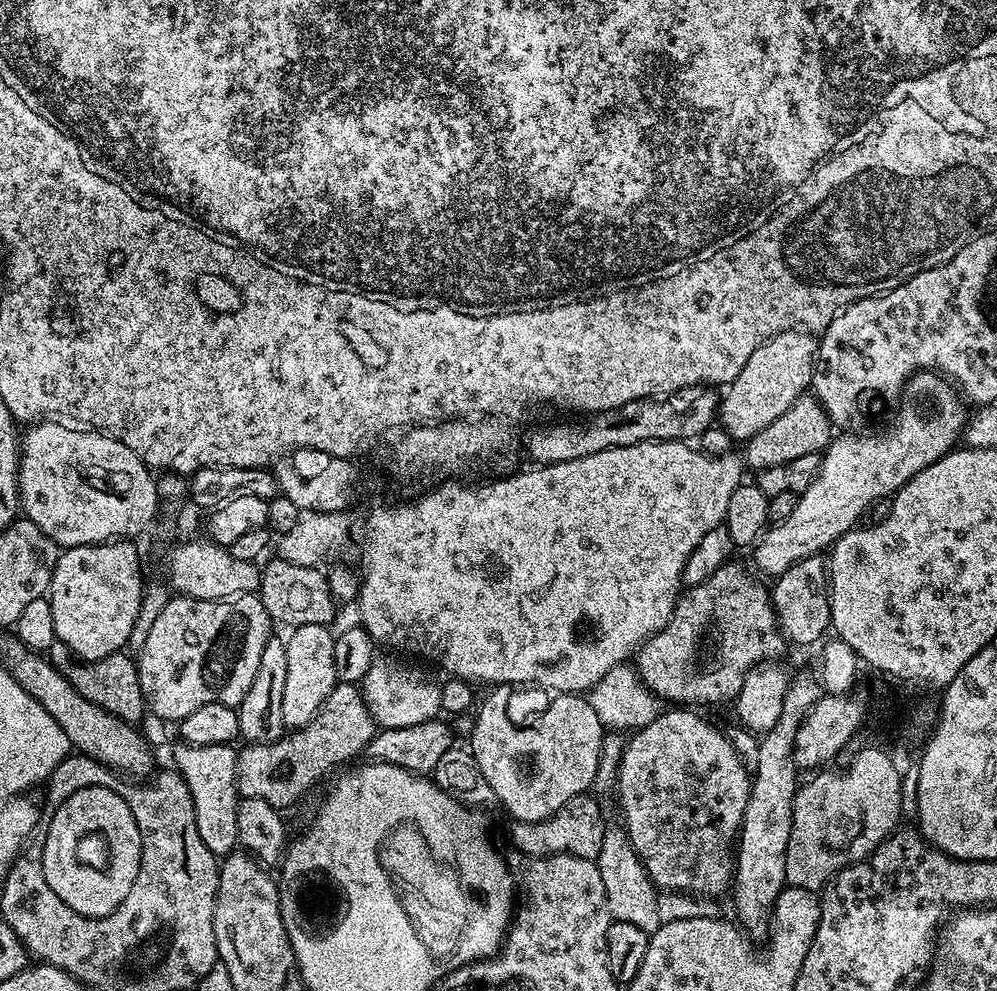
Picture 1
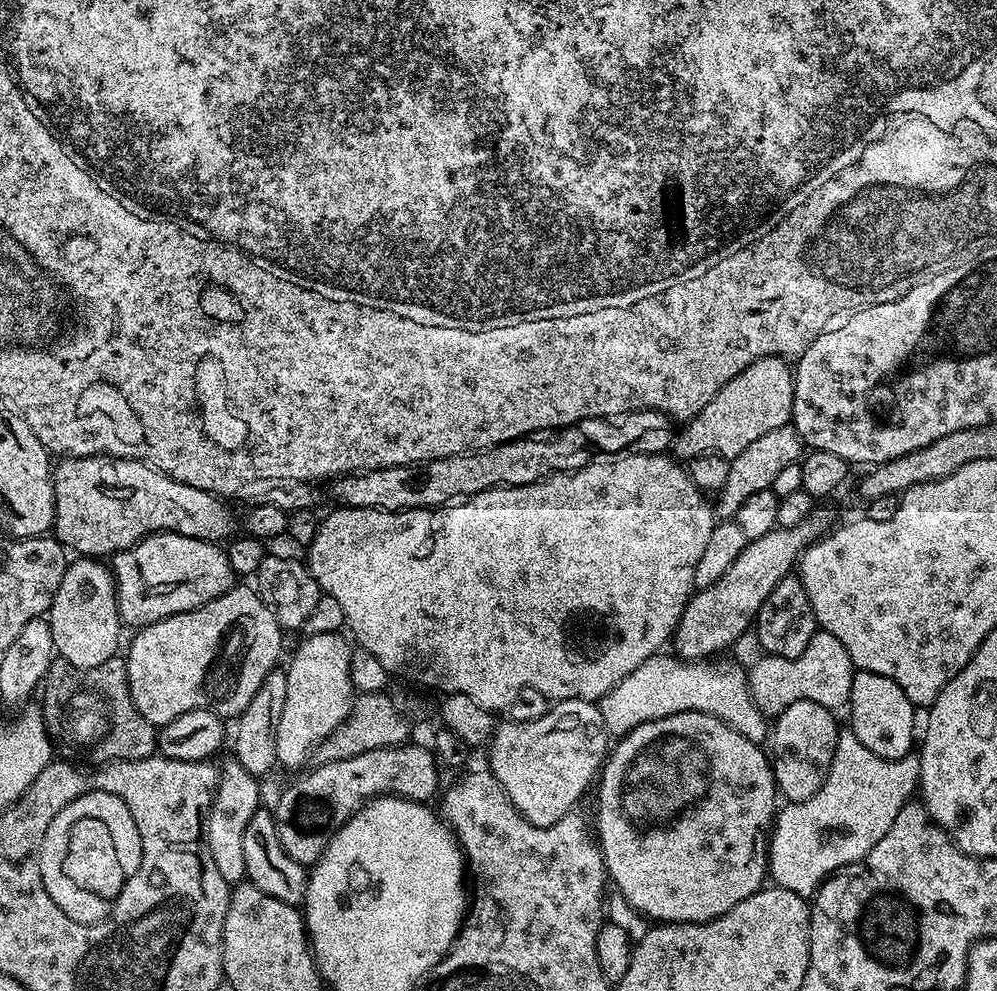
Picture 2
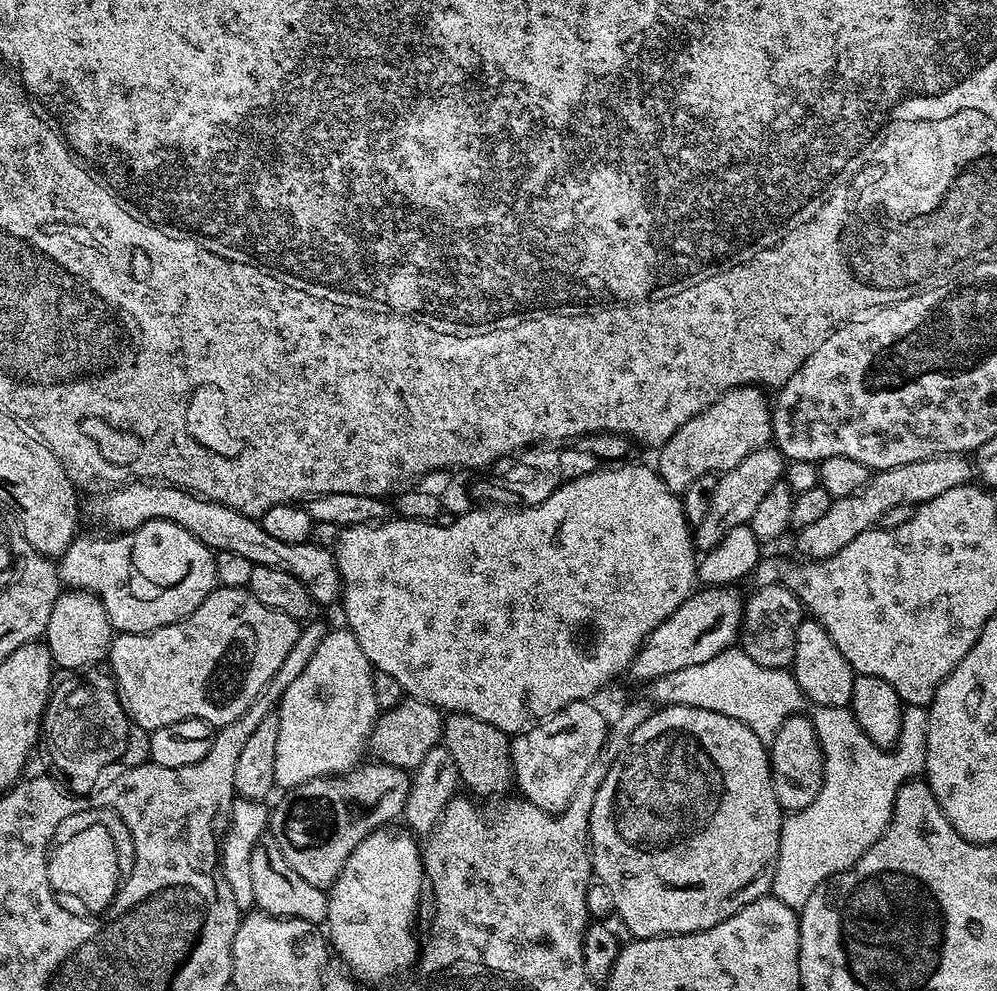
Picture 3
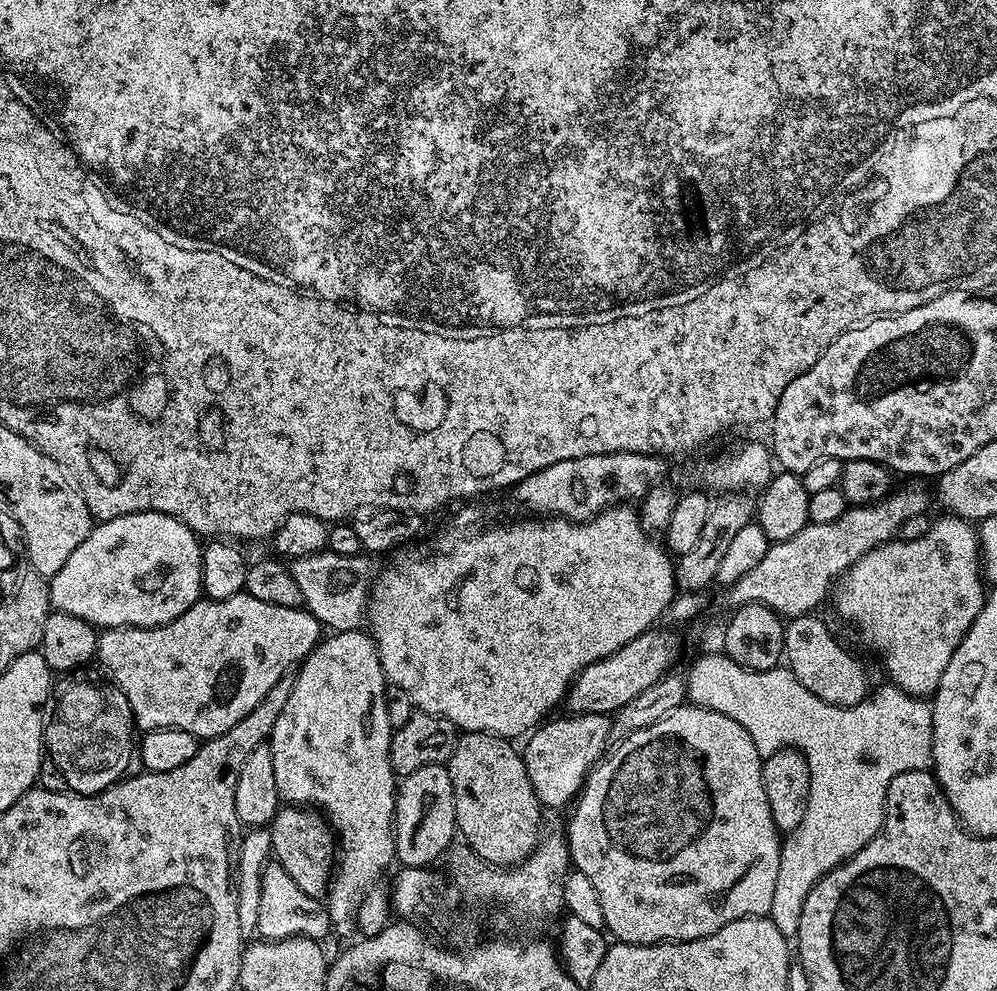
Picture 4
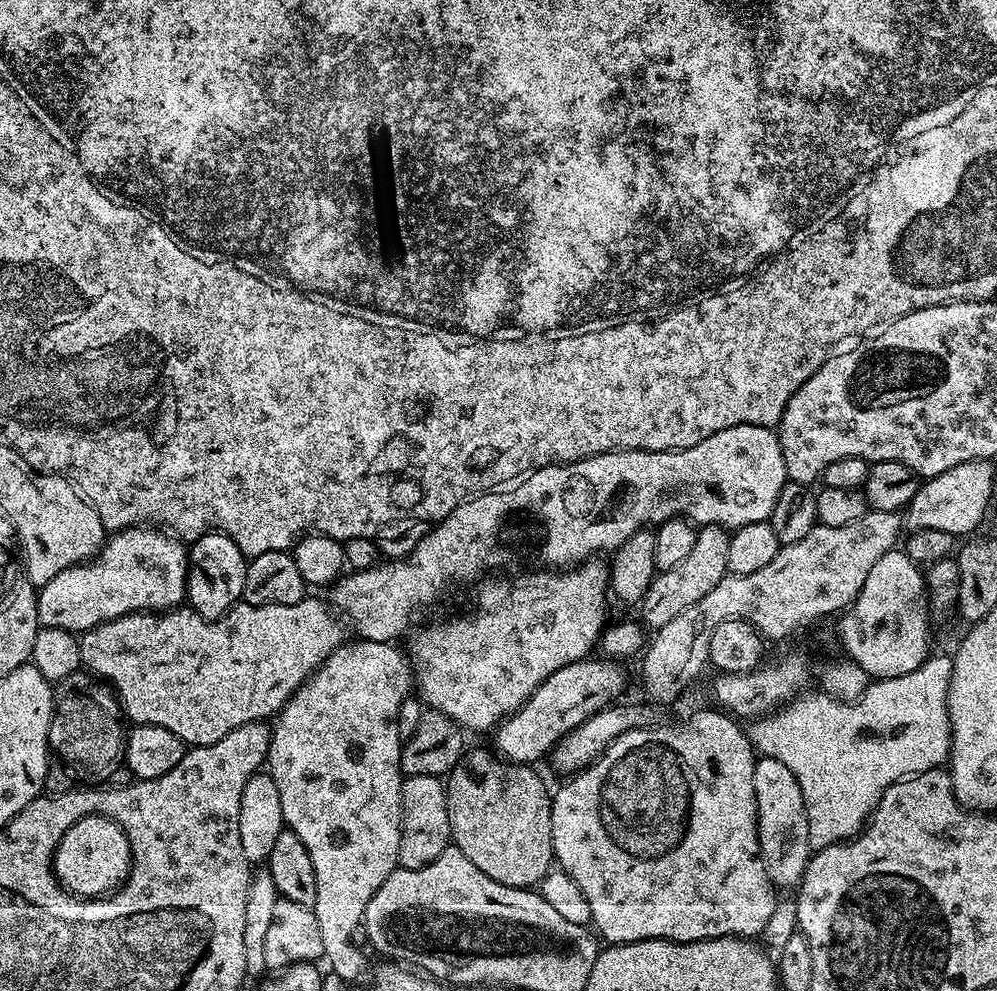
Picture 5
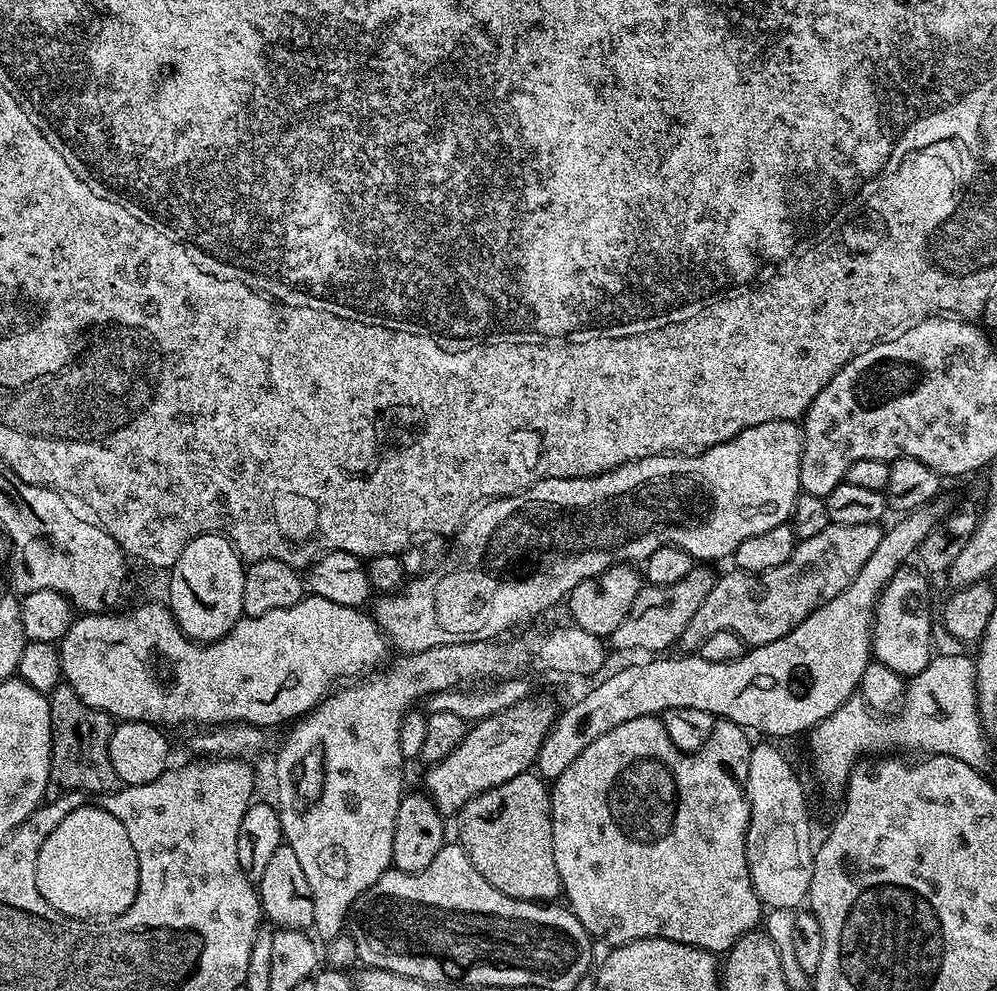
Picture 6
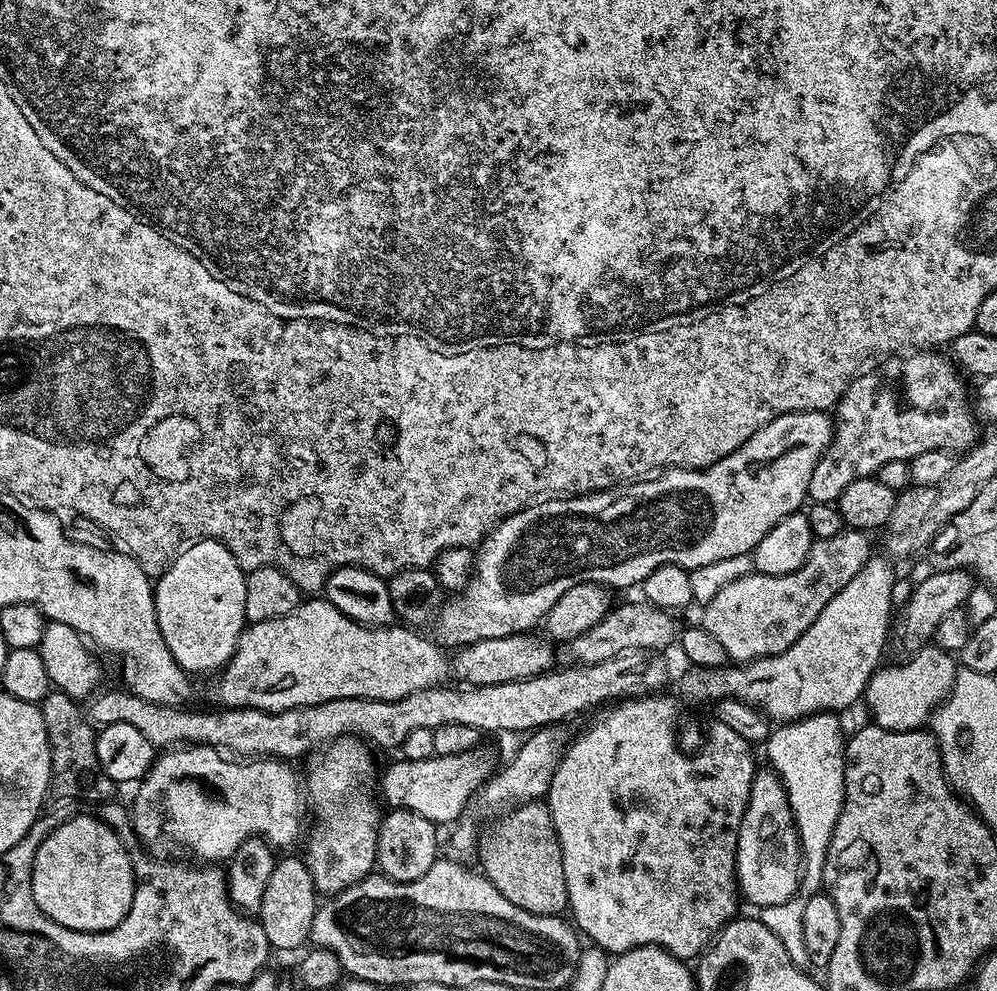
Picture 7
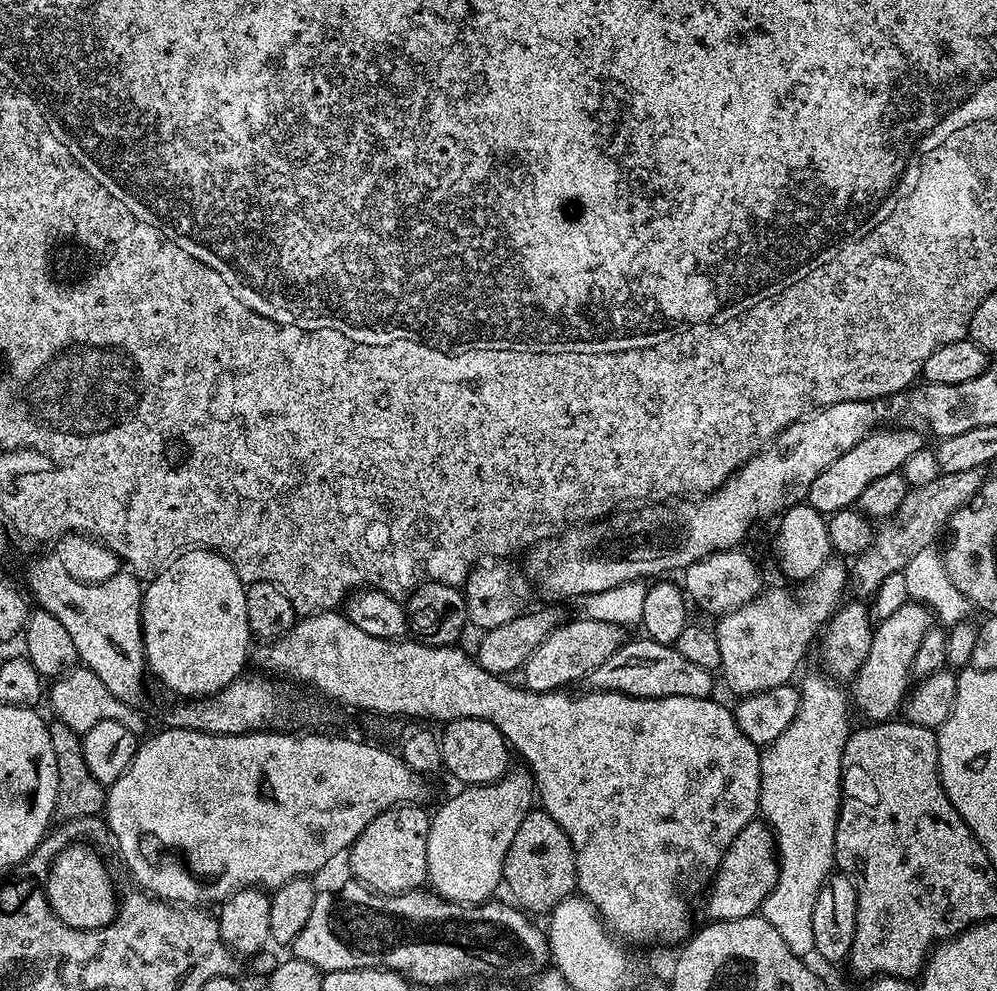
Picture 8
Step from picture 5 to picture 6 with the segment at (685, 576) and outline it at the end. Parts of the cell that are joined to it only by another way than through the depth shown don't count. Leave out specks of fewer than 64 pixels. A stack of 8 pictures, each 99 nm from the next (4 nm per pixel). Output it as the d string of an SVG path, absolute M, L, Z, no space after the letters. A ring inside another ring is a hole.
M693 566L690 574L682 578L682 582L674 582L670 586L648 584L641 587L638 598L634 598L634 606L630 606L630 614L626 614L626 622L614 630L610 644L621 648L624 652L652 652L648 654L664 654L668 647L679 641L680 636L690 626L690 618L698 614L698 606L706 602L706 594L715 586L717 577L712 576L708 566Z

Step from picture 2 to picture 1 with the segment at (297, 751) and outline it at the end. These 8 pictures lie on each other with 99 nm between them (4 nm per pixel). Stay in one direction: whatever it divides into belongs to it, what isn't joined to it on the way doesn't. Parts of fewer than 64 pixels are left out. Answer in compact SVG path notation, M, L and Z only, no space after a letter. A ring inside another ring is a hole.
M326 624L298 626L286 636L286 691L282 694L282 722L285 729L295 730L306 726L316 717L338 683L334 670L333 629Z

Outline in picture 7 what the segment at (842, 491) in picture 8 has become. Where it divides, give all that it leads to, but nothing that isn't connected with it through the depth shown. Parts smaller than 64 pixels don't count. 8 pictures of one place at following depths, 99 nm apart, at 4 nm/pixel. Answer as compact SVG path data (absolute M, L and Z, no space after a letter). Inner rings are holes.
M916 350L905 355L904 361L900 361L900 358L889 359L884 362L889 364L873 372L861 371L848 385L834 409L830 446L824 451L818 466L814 466L814 474L810 474L808 500L811 503L833 503L840 497L842 490L850 486L850 482L863 476L875 476L876 471L886 466L886 462L913 460L918 454L926 454L926 450L968 450L977 443L981 433L976 425L978 416L970 399L970 388L968 392L959 367L942 353L940 350Z

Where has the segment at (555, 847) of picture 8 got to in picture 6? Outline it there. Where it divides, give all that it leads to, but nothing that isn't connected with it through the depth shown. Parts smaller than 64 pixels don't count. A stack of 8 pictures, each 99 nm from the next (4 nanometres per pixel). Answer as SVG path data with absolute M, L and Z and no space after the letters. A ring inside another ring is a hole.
M529 770L518 774L518 778L510 778L510 782L502 782L502 786L494 786L485 792L479 792L478 795L472 796L470 802L466 802L466 806L460 809L458 813L458 821L460 820L460 837L458 843L464 849L464 853L470 858L470 862L474 866L474 870L478 870L478 874L482 874L482 878L486 878L486 882L490 882L490 886L494 886L494 890L502 890L502 894L506 894L515 900L535 900L537 902L552 902L561 895L562 889L560 879L558 878L558 866L554 866L554 838L552 837L552 794L549 785L535 771Z

